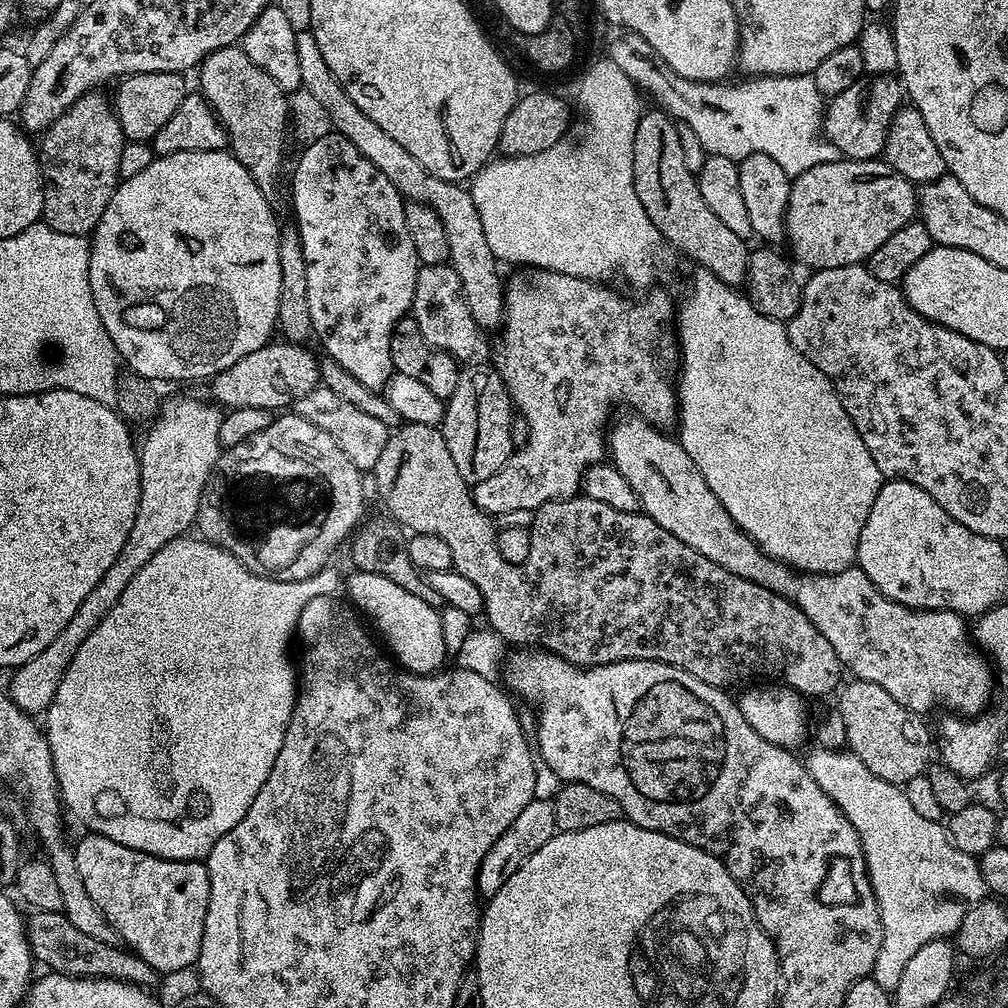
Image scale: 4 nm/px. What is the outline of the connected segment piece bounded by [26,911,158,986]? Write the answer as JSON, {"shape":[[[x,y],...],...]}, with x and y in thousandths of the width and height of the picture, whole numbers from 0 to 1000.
{"shape":[[[33,904],[26,913],[28,922],[28,938],[32,942],[33,949],[45,956],[45,961],[61,964],[63,968],[100,968],[101,970],[113,970],[114,972],[124,972],[126,976],[137,976],[140,978],[151,978],[157,971],[154,960],[150,960],[140,948],[119,937],[106,937],[99,935],[97,931],[91,931],[89,927],[83,927],[65,911],[63,904],[58,905],[37,905]]]}

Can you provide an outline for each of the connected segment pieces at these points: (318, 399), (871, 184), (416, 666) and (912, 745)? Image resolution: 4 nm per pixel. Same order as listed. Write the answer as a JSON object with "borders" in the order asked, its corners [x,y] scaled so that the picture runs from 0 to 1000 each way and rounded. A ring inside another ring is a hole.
{"borders":[[[[320,383],[308,387],[308,391],[300,391],[300,395],[296,395],[293,399],[292,409],[293,412],[304,415],[304,419],[312,419],[315,427],[323,427],[323,431],[327,431],[327,435],[335,438],[337,445],[345,451],[347,458],[351,458],[351,462],[357,465],[358,469],[365,470],[372,465],[385,438],[387,426],[379,419],[375,419],[370,412],[355,407],[350,400],[343,399],[338,392],[331,391],[331,388]]],[[[834,157],[819,161],[800,169],[789,176],[784,188],[784,200],[778,213],[780,242],[786,245],[785,253],[795,258],[802,268],[826,266],[857,262],[895,224],[906,221],[911,214],[909,200],[910,188],[904,179],[900,179],[891,169],[883,166],[875,157],[868,159],[843,159]]],[[[356,565],[350,568],[345,575],[344,594],[364,612],[367,619],[369,614],[368,622],[375,631],[377,626],[376,634],[383,643],[385,638],[384,646],[391,652],[392,658],[396,659],[400,666],[414,667],[417,671],[426,671],[429,667],[438,666],[442,659],[440,654],[443,651],[445,654],[446,643],[444,647],[444,635],[440,632],[440,615],[434,603],[423,601],[419,593],[407,589],[407,585],[399,585],[399,581],[387,577],[387,573],[379,573],[379,569]]],[[[848,673],[842,674],[842,676],[842,679],[840,676],[832,684],[831,705],[835,717],[839,720],[840,741],[843,745],[857,757],[859,764],[863,764],[863,768],[871,768],[871,772],[884,778],[896,780],[899,776],[903,776],[903,772],[918,769],[922,758],[927,754],[927,730],[926,727],[925,730],[921,727],[920,720],[913,715],[916,713],[899,700],[895,700],[895,696],[887,696],[887,692],[883,692],[883,688],[879,688],[879,685],[875,685],[875,681],[867,681],[867,677]]]]}

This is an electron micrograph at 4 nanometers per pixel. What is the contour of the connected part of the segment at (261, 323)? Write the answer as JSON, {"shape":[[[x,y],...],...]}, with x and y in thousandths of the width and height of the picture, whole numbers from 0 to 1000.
{"shape":[[[226,149],[220,151],[178,151],[168,155],[155,155],[149,161],[149,165],[145,165],[145,169],[140,169],[137,173],[133,173],[133,177],[125,177],[115,184],[109,200],[105,200],[105,208],[101,208],[101,216],[97,220],[97,224],[89,231],[89,292],[93,292],[93,304],[97,304],[97,315],[101,315],[101,323],[105,323],[105,331],[109,331],[115,344],[115,352],[125,362],[126,368],[135,369],[138,373],[143,373],[152,379],[202,376],[205,378],[220,367],[232,363],[232,359],[236,359],[236,355],[244,355],[244,351],[252,351],[252,347],[256,347],[271,336],[274,316],[276,315],[276,292],[280,288],[280,264],[276,264],[276,240],[278,239],[279,223],[274,222],[274,214],[266,202],[269,202],[267,195],[262,194],[260,188],[256,187],[256,182],[252,181],[252,177],[245,171],[244,166]]]}

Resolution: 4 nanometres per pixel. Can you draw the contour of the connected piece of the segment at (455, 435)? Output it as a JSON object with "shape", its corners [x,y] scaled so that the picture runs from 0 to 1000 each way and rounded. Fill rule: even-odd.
{"shape":[[[469,359],[463,362],[456,370],[450,391],[443,394],[440,402],[440,416],[436,426],[442,435],[442,443],[446,446],[446,451],[450,453],[450,462],[454,462],[454,470],[458,470],[458,474],[465,482],[486,474],[486,470],[494,470],[494,466],[502,462],[502,458],[510,447],[508,443],[509,416],[508,395],[491,364],[484,359]]]}

